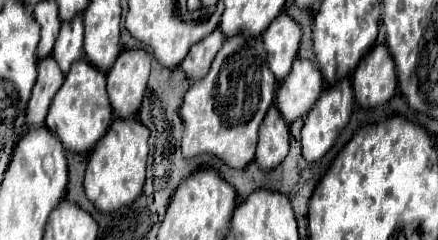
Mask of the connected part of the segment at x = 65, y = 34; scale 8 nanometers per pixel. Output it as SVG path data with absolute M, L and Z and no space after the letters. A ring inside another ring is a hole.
M82 17L72 19L70 23L62 23L62 31L58 35L58 43L54 45L54 59L60 65L62 73L70 71L74 61L84 59L84 25Z

